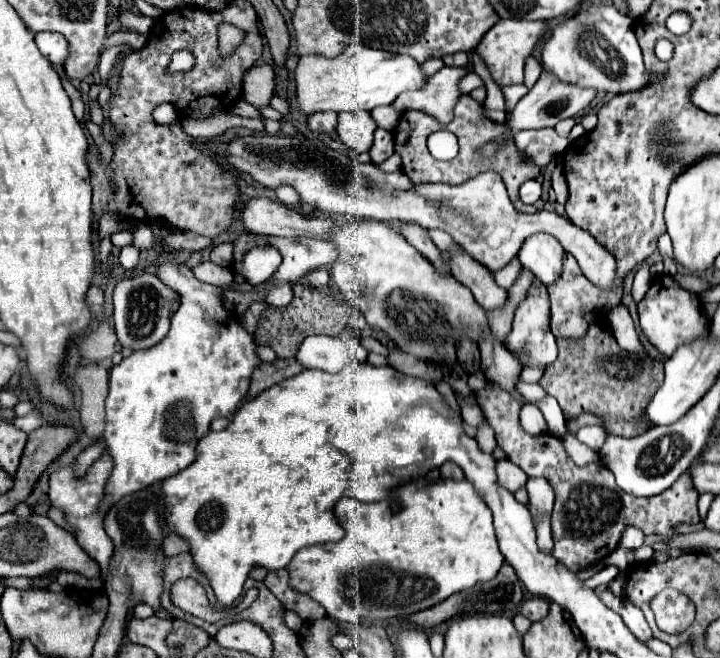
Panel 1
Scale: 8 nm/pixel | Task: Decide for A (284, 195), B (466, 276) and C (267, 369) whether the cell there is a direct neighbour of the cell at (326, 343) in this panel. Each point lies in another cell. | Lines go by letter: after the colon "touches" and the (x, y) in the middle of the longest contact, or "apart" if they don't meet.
A: apart
B: apart
C: touches (298, 362)

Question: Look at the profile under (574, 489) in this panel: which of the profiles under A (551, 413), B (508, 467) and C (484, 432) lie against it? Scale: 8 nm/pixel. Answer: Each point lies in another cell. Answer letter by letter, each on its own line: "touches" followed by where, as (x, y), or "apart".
A: touches (554, 434)
B: touches (518, 466)
C: touches (493, 431)

